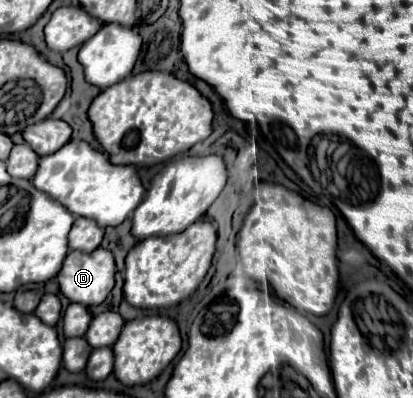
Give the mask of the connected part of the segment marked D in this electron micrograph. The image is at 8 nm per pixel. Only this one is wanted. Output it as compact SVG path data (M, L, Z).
M98 247L90 255L70 251L68 257L64 259L64 265L56 279L58 279L60 291L64 293L64 297L68 297L70 303L80 303L80 305L92 307L92 305L102 305L106 301L106 297L110 295L110 291L114 287L114 275L116 275L116 265L114 265L112 253L108 249Z

